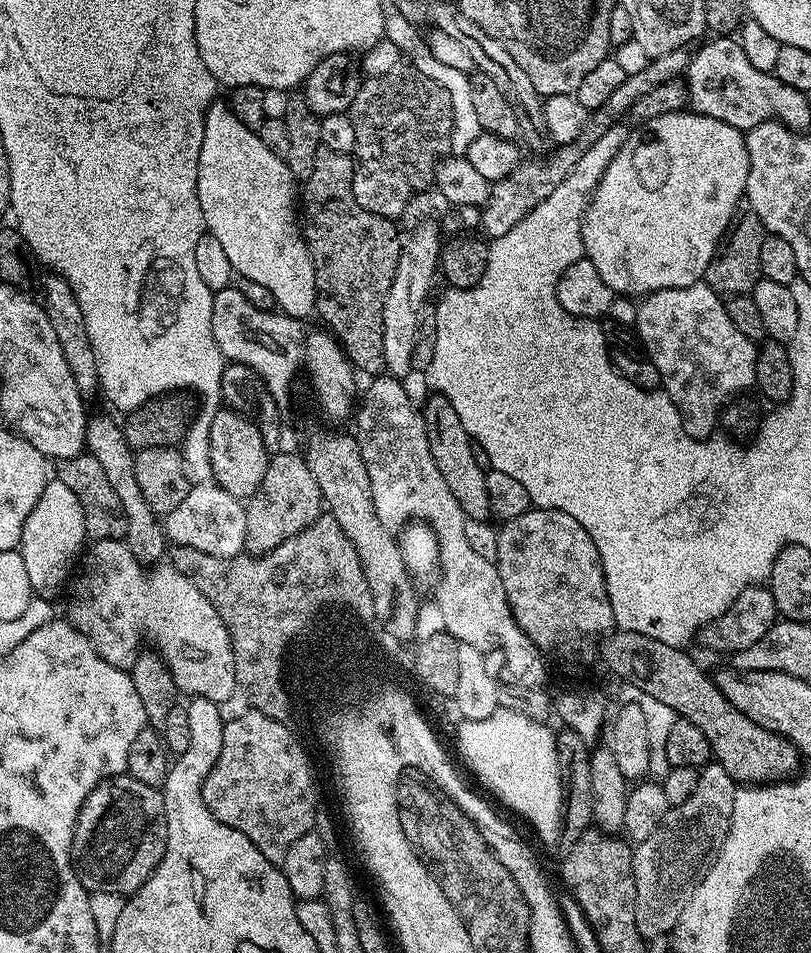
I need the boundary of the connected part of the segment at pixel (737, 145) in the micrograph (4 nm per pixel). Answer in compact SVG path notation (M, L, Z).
M681 110L670 114L662 114L658 118L650 118L635 130L629 131L628 140L620 147L618 154L614 154L610 166L606 166L598 186L592 192L592 200L584 211L582 242L584 243L586 259L594 262L594 270L598 270L602 282L606 282L606 286L610 286L613 294L629 298L643 298L650 292L701 283L706 266L710 266L710 262L716 253L716 247L724 239L729 224L732 223L738 209L741 207L739 204L742 204L745 199L748 175L750 174L750 158L744 141L745 133L741 129L730 126L726 122L718 122L718 118L703 116L691 110Z

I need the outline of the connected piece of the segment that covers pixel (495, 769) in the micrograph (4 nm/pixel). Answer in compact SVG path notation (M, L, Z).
M499 707L496 709L494 714L490 714L490 718L482 718L481 720L466 720L461 719L459 721L460 725L456 728L456 740L460 743L460 756L462 759L468 763L468 768L505 804L508 808L513 808L518 815L521 816L524 820L529 820L532 823L532 828L536 831L537 841L541 845L544 845L547 840L553 840L557 845L561 843L560 838L560 826L564 819L564 798L566 795L566 784L562 779L562 757L558 754L556 749L556 738L553 732L553 729L548 729L549 726L547 723L532 720L524 712L518 712L514 709L502 708Z

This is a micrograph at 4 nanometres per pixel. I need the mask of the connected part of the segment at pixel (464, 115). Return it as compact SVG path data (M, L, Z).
M389 7L384 14L384 40L392 43L402 55L405 56L407 63L413 68L417 68L426 78L432 78L434 82L450 94L450 106L452 107L452 146L451 151L456 154L467 153L470 142L478 138L482 131L478 122L478 113L474 111L470 99L470 79L465 73L459 72L451 66L446 66L439 59L434 58L425 33L420 33L421 29L404 18L398 9Z

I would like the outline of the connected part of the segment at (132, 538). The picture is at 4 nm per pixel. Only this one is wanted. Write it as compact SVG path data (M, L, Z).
M106 414L89 415L84 442L87 453L102 464L102 470L105 471L114 494L117 494L118 500L122 502L124 517L127 520L124 541L128 549L143 564L161 561L165 555L168 540L157 513L150 510L142 490L139 489L138 478L135 477L134 471L135 453L126 442L123 427L118 420L116 422Z

